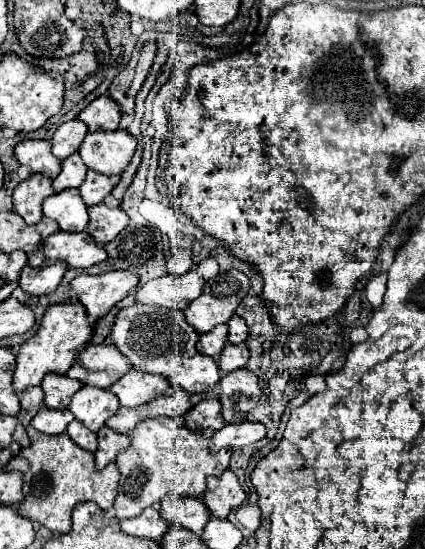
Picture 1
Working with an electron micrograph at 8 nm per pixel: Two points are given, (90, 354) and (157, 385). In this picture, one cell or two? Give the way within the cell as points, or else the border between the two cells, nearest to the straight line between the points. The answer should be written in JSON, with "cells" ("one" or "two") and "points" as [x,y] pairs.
{"cells":"two","points":[[110,389],[117,379],[129,373],[132,368]]}

